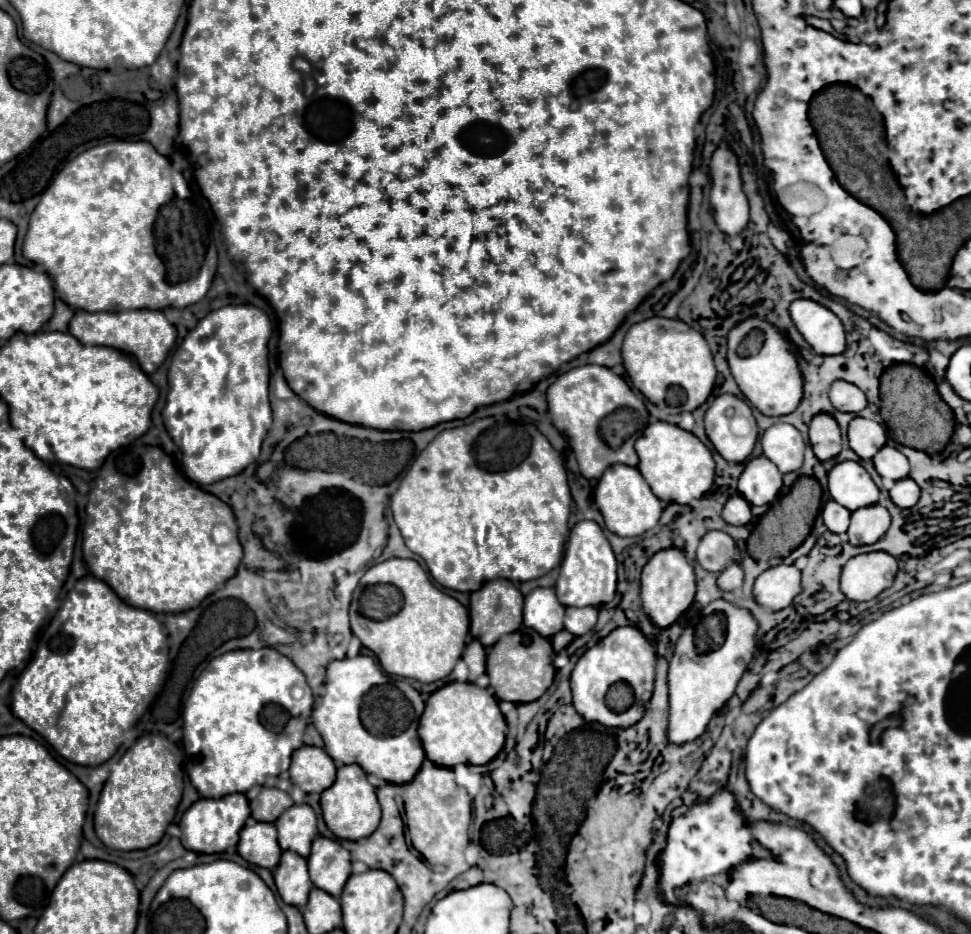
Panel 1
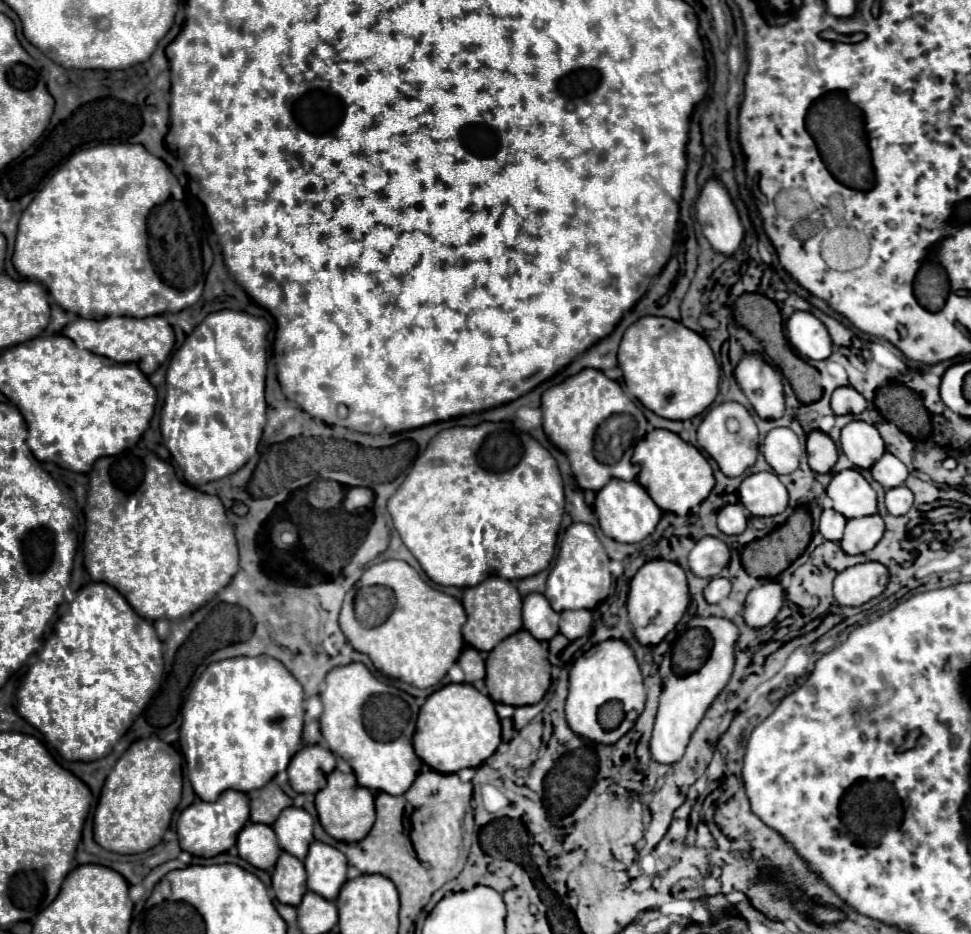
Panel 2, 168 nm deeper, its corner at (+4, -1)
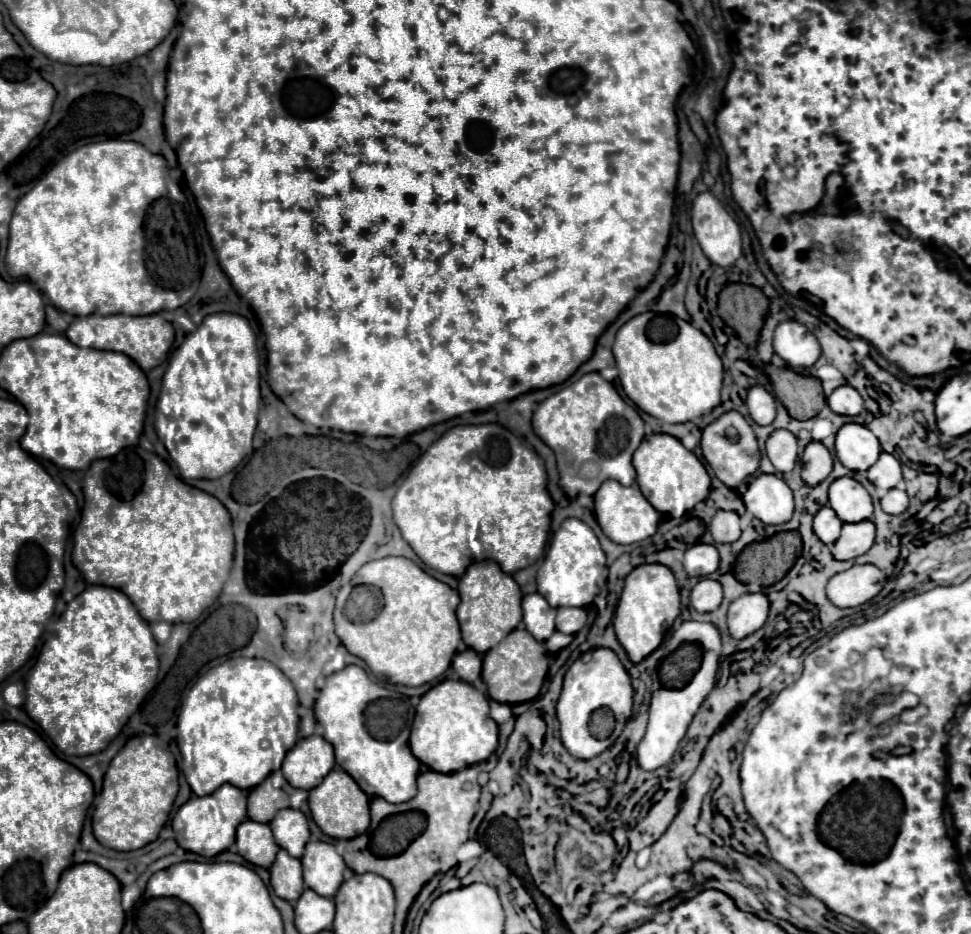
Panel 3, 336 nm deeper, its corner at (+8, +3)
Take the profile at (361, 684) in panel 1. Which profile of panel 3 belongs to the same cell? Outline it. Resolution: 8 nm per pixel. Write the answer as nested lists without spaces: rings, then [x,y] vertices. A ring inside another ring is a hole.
[[[346,666],[326,678],[314,712],[324,728],[324,738],[334,746],[338,766],[352,774],[368,796],[380,796],[390,804],[402,804],[416,796],[420,762],[408,748],[414,720],[414,706],[408,696],[384,690],[360,666]]]

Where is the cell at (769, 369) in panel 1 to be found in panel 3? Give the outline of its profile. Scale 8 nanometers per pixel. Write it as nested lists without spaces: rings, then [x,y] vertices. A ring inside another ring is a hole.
[[[754,386],[748,390],[746,406],[748,406],[750,418],[760,426],[772,424],[776,418],[776,400],[762,386]]]

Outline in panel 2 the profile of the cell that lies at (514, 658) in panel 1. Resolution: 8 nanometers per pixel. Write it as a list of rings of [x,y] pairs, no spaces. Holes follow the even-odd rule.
[[[518,630],[504,638],[504,642],[500,642],[486,658],[486,688],[490,698],[510,706],[540,702],[550,686],[550,662],[546,662],[546,656],[542,654],[548,654],[548,648],[526,630]]]

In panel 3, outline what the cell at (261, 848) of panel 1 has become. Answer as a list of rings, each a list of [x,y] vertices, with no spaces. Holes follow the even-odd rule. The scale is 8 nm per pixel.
[[[246,820],[238,826],[236,848],[244,860],[262,868],[270,868],[280,850],[274,842],[270,826],[252,820]]]

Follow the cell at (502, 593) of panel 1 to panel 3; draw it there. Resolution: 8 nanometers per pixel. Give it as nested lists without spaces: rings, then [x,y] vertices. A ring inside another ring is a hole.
[[[492,560],[474,562],[460,578],[458,578],[458,592],[460,592],[460,606],[456,610],[460,630],[464,620],[464,634],[462,640],[468,648],[476,650],[478,654],[486,654],[492,646],[496,646],[502,638],[506,638],[514,628],[522,622],[522,590],[514,582],[514,578],[500,570],[500,566]]]

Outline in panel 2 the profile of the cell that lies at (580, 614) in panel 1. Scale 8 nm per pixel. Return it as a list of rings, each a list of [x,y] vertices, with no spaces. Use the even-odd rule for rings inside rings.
[[[564,610],[560,614],[560,634],[568,640],[576,640],[584,636],[592,626],[592,612],[590,610]]]

